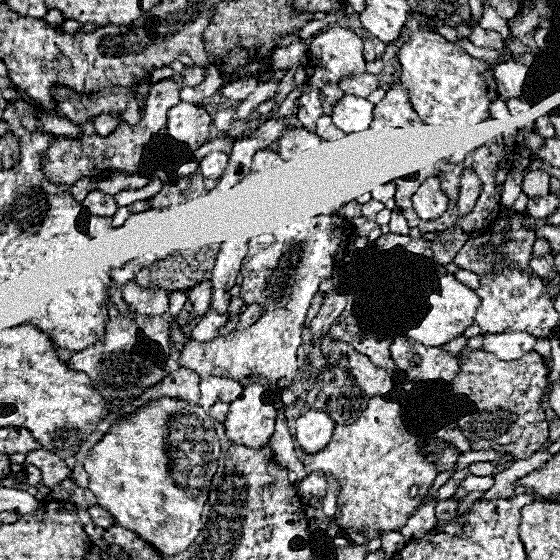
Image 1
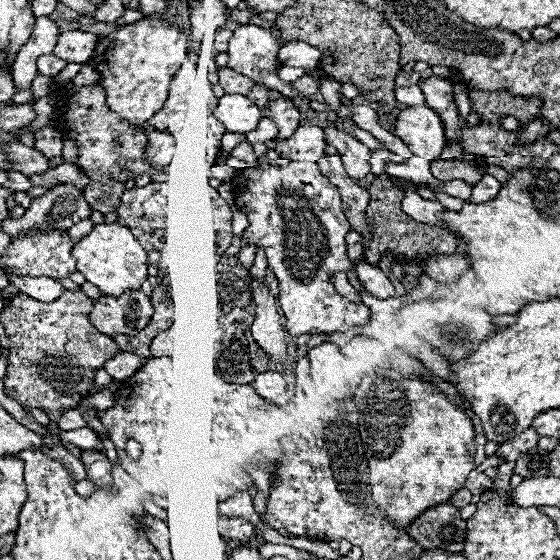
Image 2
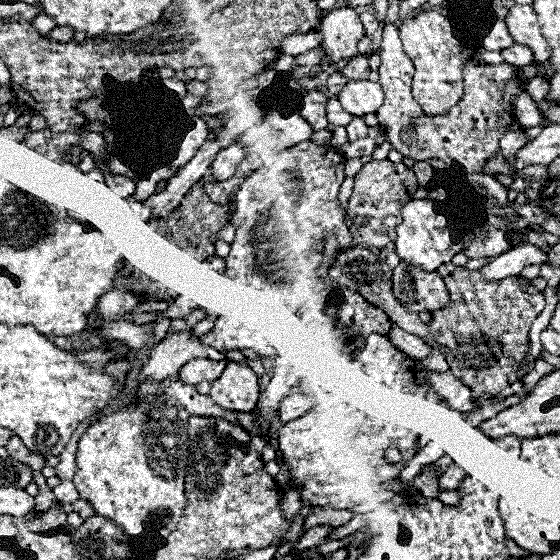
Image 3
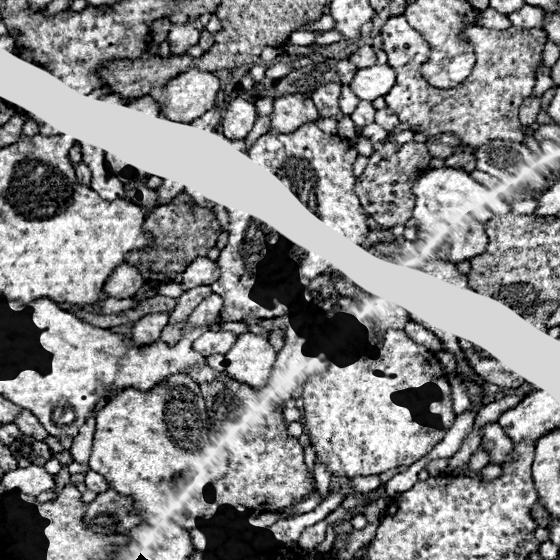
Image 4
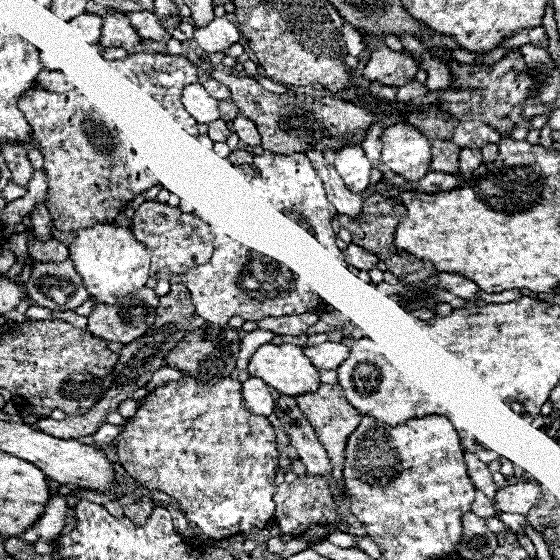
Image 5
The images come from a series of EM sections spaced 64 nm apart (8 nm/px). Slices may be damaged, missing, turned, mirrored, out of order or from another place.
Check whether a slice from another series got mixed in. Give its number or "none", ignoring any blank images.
none

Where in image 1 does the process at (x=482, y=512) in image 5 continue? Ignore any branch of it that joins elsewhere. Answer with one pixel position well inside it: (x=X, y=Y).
(x=100, y=517)

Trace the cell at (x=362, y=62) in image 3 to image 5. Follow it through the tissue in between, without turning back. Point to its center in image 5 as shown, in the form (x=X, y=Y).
(x=217, y=90)

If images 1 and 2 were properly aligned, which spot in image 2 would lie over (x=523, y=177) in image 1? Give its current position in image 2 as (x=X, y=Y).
(x=59, y=134)

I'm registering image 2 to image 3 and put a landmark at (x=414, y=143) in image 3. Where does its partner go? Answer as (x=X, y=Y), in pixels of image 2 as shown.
(x=155, y=159)

